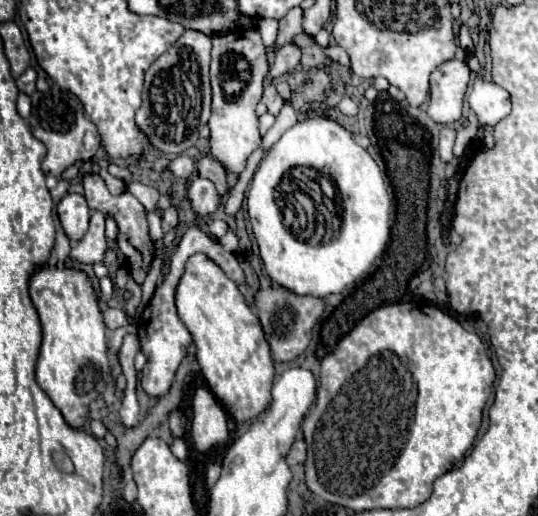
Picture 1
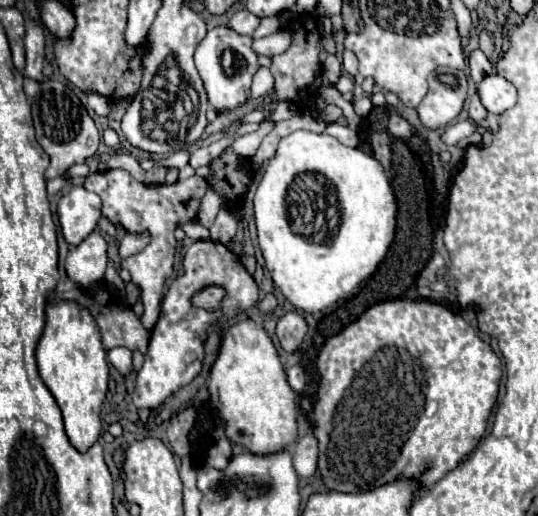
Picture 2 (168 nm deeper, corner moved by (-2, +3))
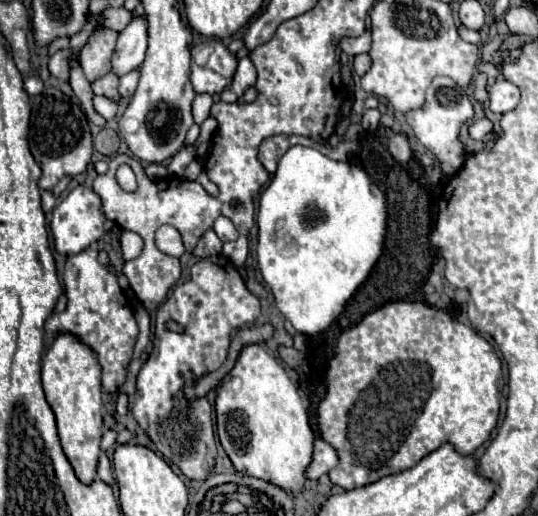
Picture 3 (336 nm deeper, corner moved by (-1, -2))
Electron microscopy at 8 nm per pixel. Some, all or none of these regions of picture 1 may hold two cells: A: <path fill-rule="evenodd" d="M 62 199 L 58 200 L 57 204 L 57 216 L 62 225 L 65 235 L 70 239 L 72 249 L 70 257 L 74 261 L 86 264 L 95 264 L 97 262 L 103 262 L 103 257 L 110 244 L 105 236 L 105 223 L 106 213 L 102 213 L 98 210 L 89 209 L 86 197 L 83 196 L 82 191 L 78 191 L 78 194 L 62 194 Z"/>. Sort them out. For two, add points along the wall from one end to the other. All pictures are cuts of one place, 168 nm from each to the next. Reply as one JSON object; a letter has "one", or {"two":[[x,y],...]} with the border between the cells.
{"A":{"two":[[91,209],[85,233],[72,245]]}}

